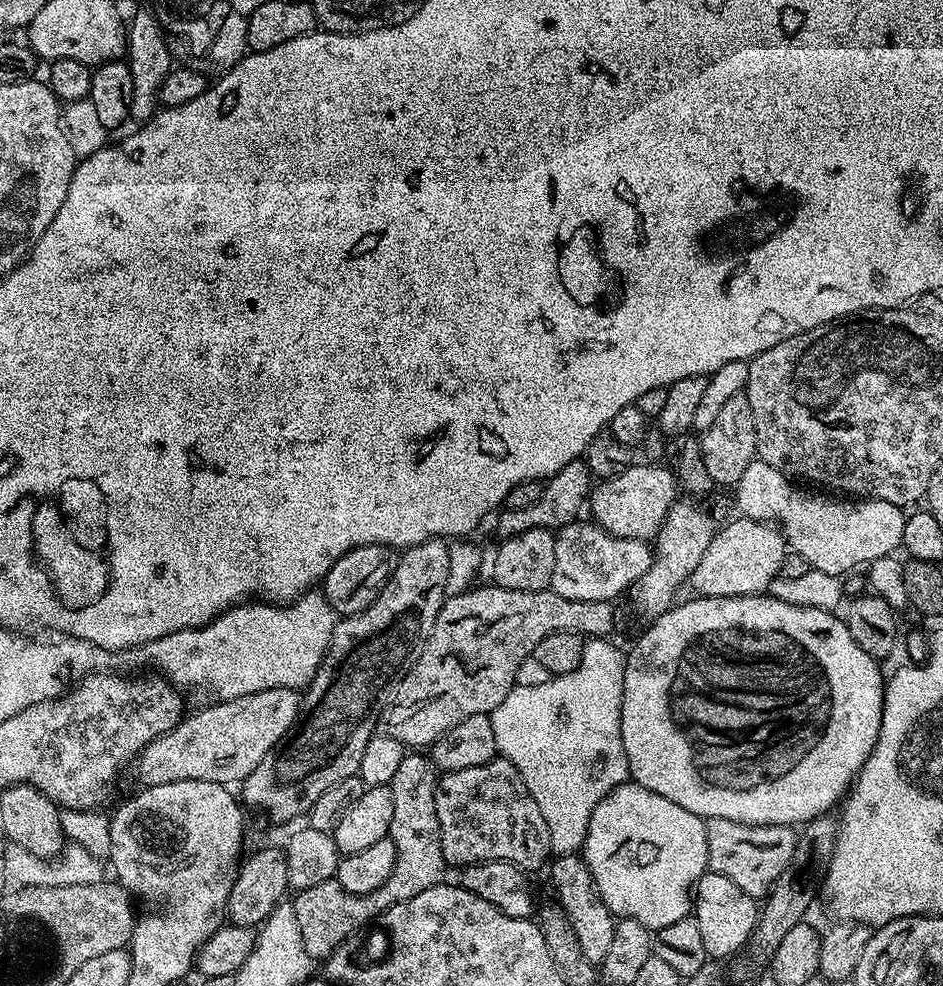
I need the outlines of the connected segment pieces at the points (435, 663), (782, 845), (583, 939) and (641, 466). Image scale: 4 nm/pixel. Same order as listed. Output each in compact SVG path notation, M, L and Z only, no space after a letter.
M474 586L456 595L449 595L438 618L434 618L434 626L424 647L420 649L420 657L406 678L402 678L396 693L392 695L392 701L380 713L379 731L390 738L398 738L398 742L409 749L427 749L470 715L491 714L502 698L506 698L506 694L516 687L518 666L522 666L522 662L535 653L542 638L555 632L578 632L585 638L611 637L611 632L616 628L616 606L611 600L578 602L574 598L562 598L562 594L548 588L506 590L495 586Z
M726 818L708 820L708 871L722 874L722 878L730 878L734 886L742 886L742 890L754 898L767 897L774 882L778 882L778 878L782 878L790 866L797 839L797 833L786 824L743 824L730 822Z
M583 855L556 856L551 861L551 868L552 888L556 891L555 903L559 904L560 909L568 915L570 926L578 938L578 946L582 946L582 954L586 954L586 958L590 958L592 964L597 966L603 964L606 953L610 951L610 945L614 943L617 917L612 915L606 902L602 902Z
M634 462L622 470L622 474L599 481L590 492L591 519L611 536L651 541L656 531L663 526L670 506L678 499L676 473L671 467L664 467L663 463Z

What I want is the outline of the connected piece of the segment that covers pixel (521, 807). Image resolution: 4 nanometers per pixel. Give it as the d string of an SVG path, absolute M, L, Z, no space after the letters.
M495 758L484 765L444 772L436 782L436 813L444 863L451 867L453 864L456 870L491 860L505 860L525 870L533 870L532 868L542 867L544 863L545 867L553 855L550 830L546 830L546 818L542 818L538 802L534 802L530 790L526 790L526 782L522 782L518 770L509 760Z

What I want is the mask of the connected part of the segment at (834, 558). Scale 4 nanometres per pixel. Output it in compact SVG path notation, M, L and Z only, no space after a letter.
M754 459L742 478L734 485L736 492L736 504L740 507L739 515L745 520L762 520L780 529L784 534L785 541L790 545L791 551L796 552L809 568L817 568L826 574L834 574L843 577L844 572L851 568L867 566L872 561L890 556L904 543L904 522L906 519L905 509L894 506L890 502L870 500L867 498L840 498L835 500L835 495L819 496L816 492L807 492L804 488L795 488L793 481L784 473L774 470L762 459Z

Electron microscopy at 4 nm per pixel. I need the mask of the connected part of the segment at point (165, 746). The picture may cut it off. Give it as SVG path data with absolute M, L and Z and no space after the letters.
M267 688L254 694L242 694L242 698L230 698L212 702L209 708L201 712L185 715L179 724L174 725L166 734L162 734L140 751L134 761L136 776L143 787L162 786L166 782L197 780L198 782L218 782L225 786L243 782L266 754L276 749L276 743L294 726L302 711L302 696L294 688Z

